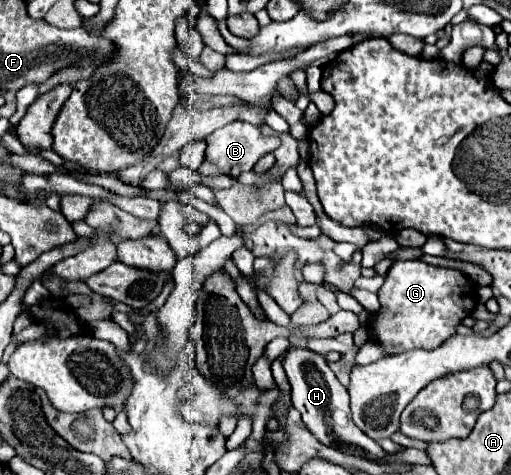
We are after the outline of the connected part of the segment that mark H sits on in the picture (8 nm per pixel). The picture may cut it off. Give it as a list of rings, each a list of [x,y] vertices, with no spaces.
[[[289,346],[289,350],[283,356],[283,370],[291,382],[293,390],[293,406],[301,412],[301,420],[307,424],[311,434],[325,446],[331,446],[335,450],[341,450],[345,454],[361,456],[361,458],[381,458],[385,450],[365,436],[353,422],[351,422],[351,412],[349,412],[349,394],[347,388],[337,380],[333,370],[327,366],[325,356],[299,348],[299,346]]]

